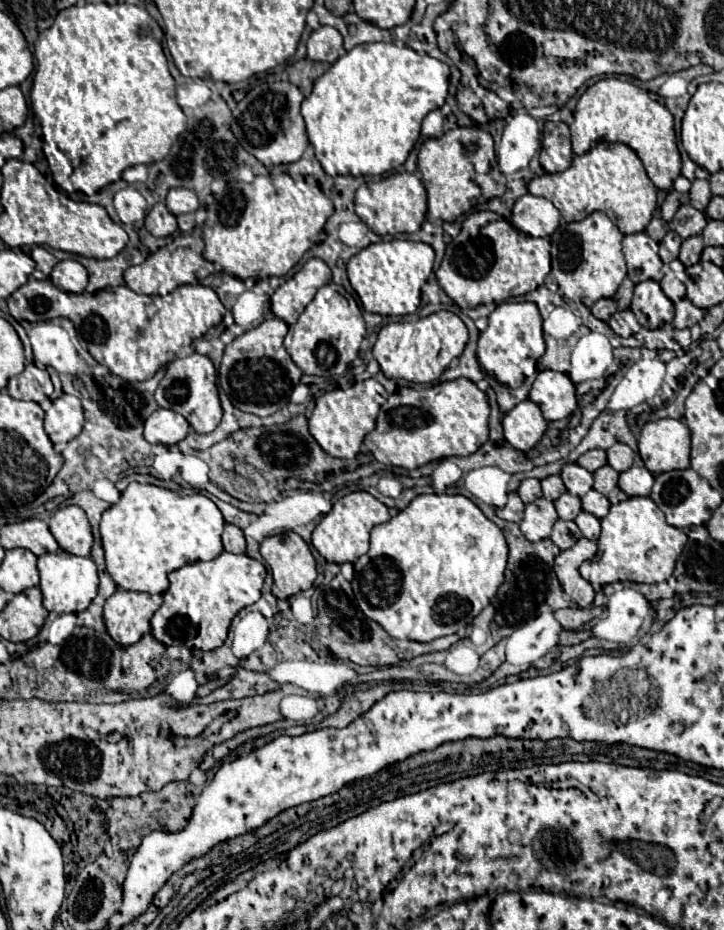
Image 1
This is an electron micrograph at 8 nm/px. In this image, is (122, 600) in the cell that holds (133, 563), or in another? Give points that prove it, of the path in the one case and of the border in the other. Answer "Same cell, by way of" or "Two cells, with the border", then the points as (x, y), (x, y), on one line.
Two cells, with the border (117, 588), (122, 588), (126, 591), (163, 594)

